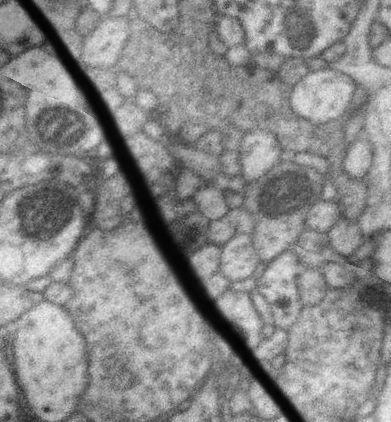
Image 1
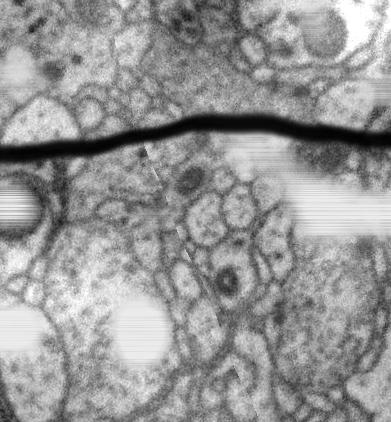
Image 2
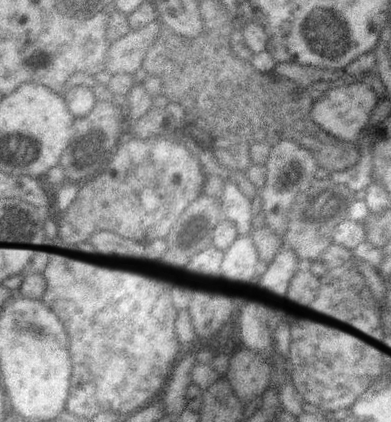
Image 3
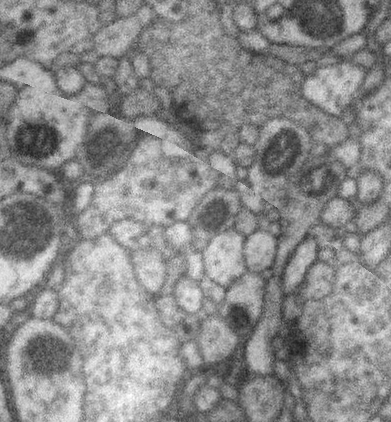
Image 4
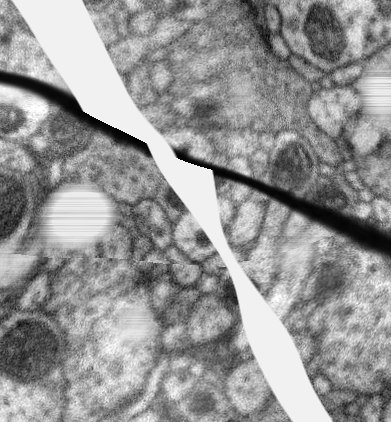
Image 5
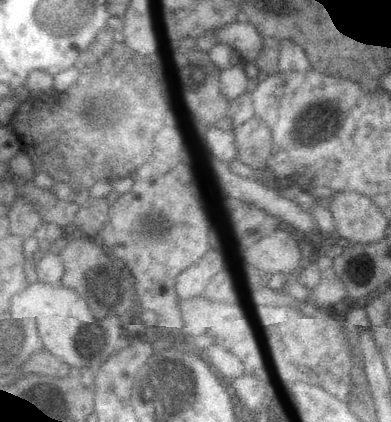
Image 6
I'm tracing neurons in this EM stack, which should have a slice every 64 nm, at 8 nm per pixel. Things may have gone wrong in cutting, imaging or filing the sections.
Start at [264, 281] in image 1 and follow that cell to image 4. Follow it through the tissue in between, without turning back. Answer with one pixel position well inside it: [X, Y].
[307, 254]

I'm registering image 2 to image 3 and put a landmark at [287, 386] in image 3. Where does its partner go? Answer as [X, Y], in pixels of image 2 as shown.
[277, 382]

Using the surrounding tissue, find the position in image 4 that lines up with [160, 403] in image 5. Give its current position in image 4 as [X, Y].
[184, 412]

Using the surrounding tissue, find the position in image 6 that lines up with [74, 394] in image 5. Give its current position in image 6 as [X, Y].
[319, 382]

